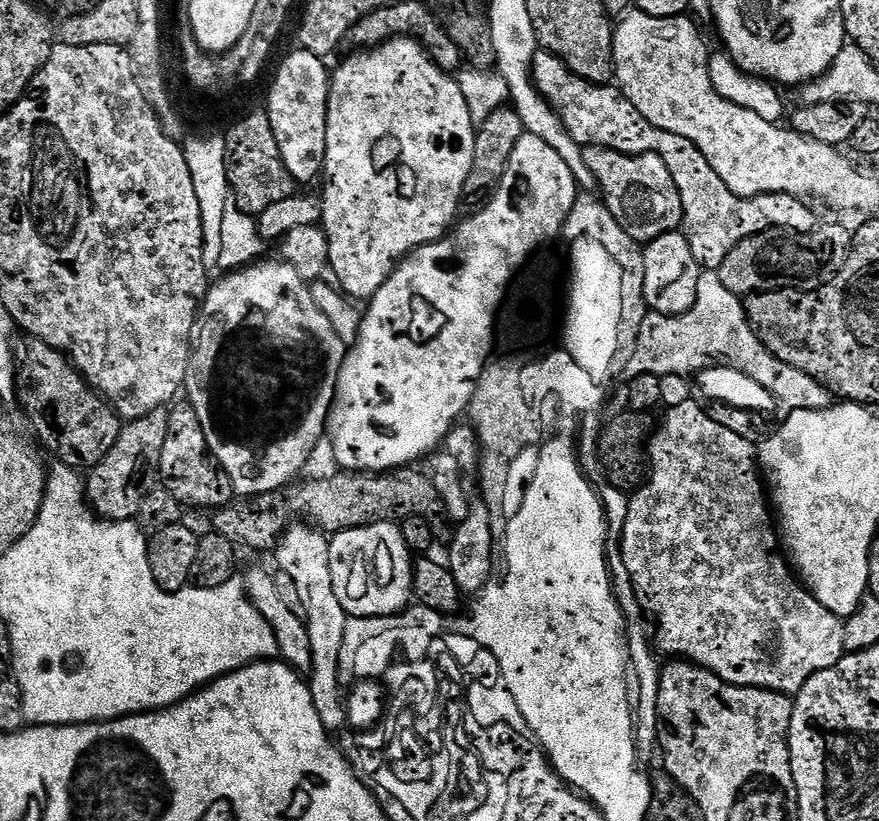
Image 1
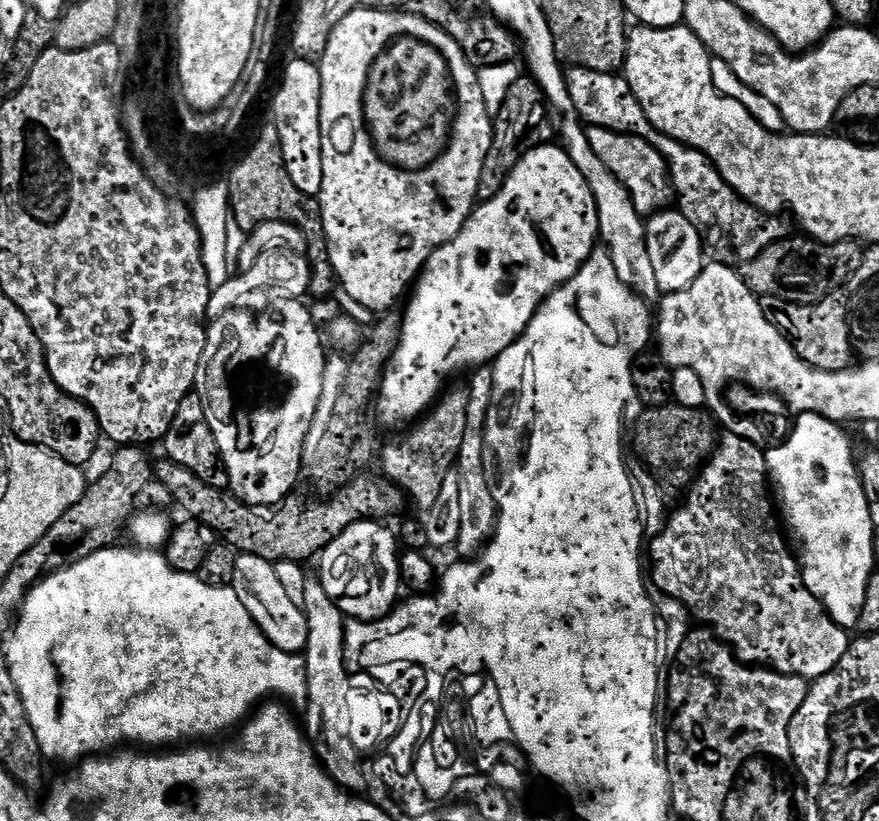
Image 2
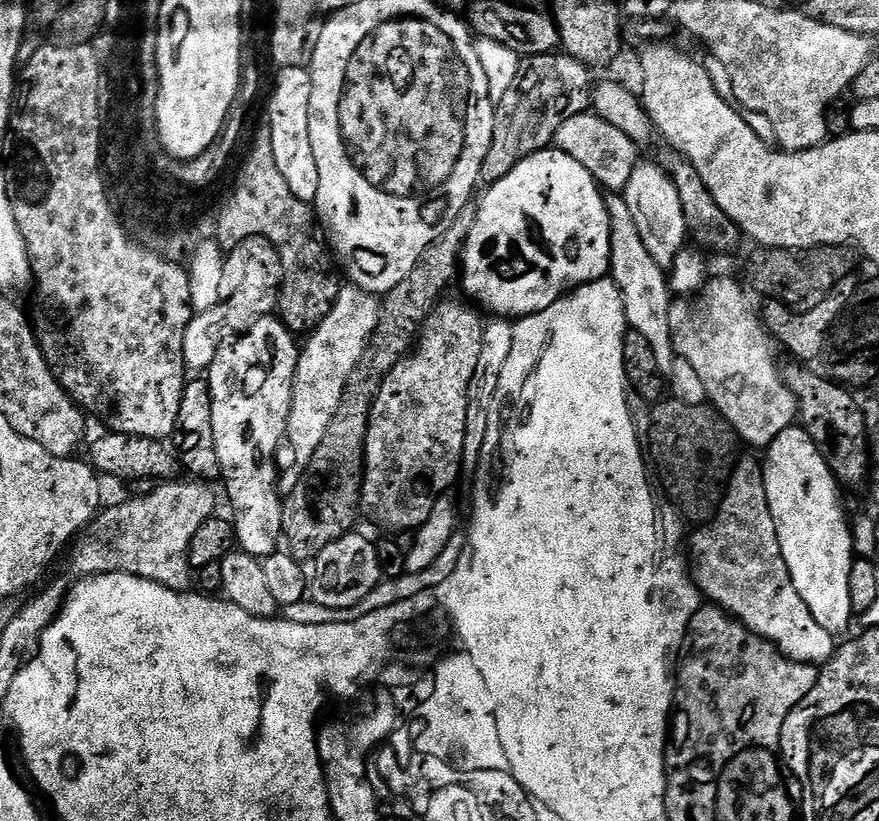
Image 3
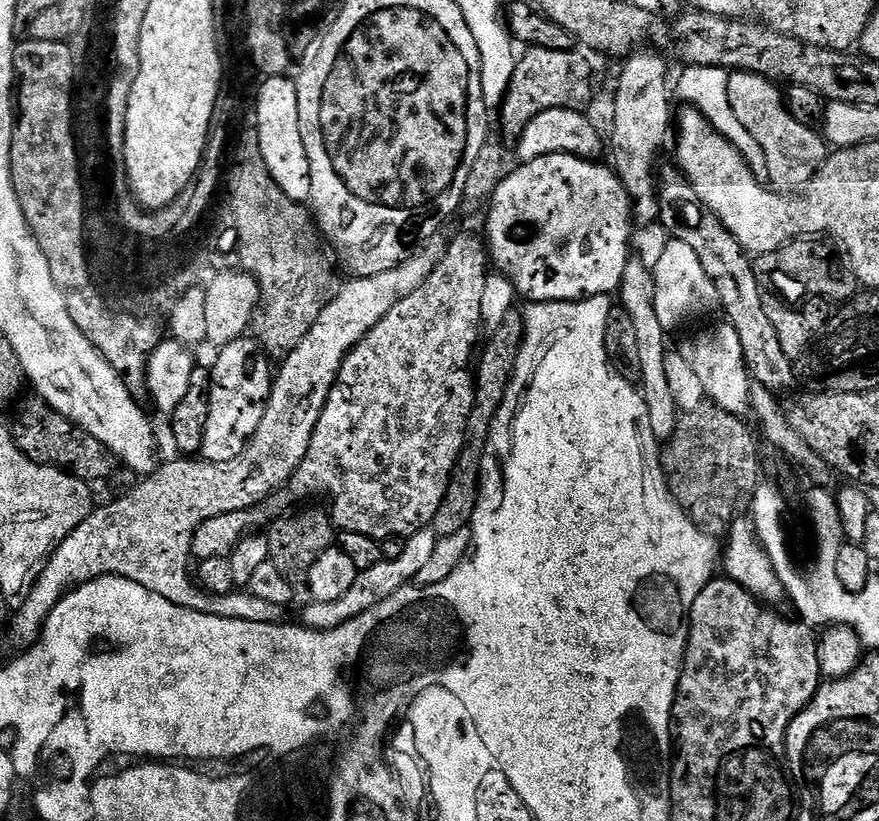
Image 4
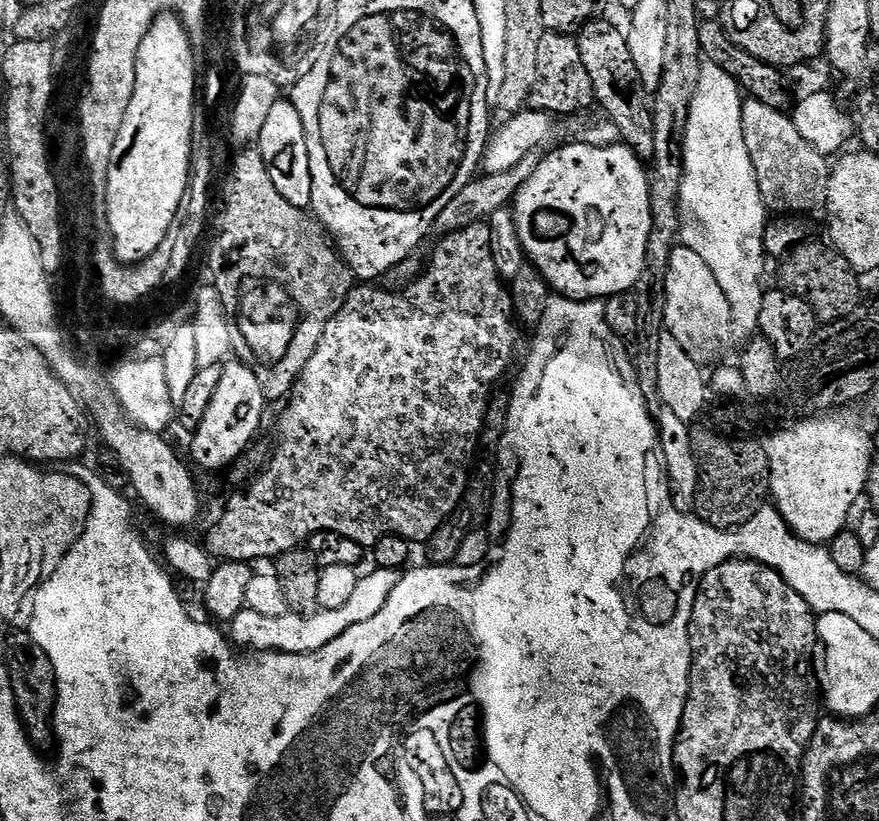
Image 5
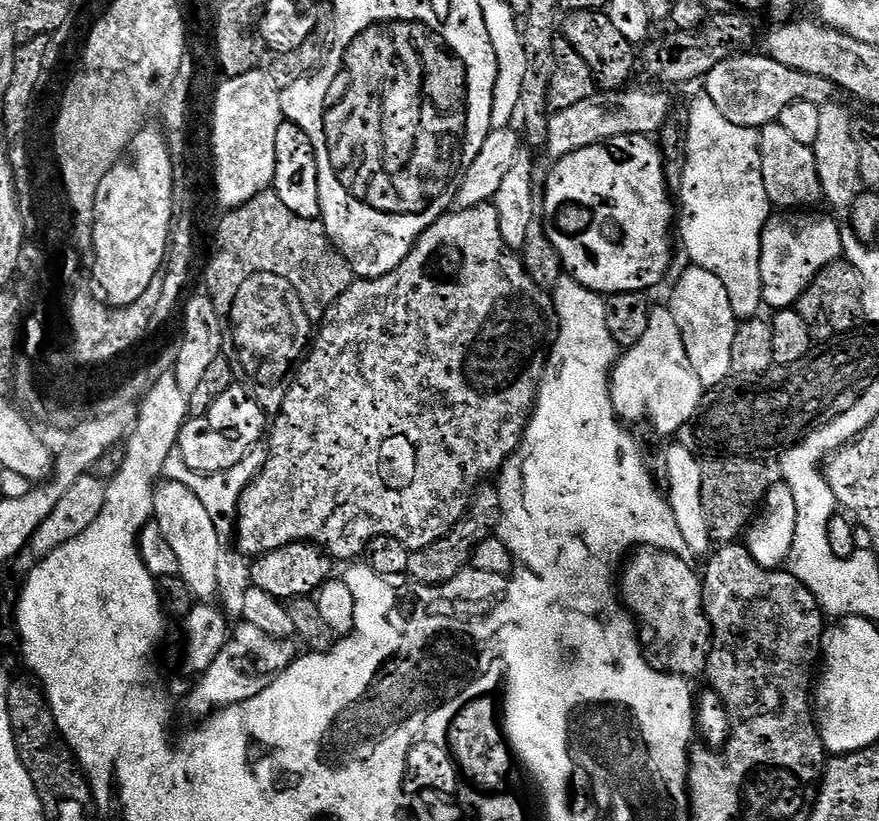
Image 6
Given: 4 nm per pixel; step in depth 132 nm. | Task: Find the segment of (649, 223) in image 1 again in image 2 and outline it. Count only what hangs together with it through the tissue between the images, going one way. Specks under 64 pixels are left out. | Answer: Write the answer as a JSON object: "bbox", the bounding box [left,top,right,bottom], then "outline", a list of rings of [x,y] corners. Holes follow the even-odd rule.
{"bbox":[587,127,670,214],"outline":[[[589,127],[587,129],[588,145],[602,158],[602,162],[620,180],[628,191],[633,207],[641,214],[653,214],[661,211],[670,200],[670,177],[660,152],[654,150],[642,138],[630,136],[627,132],[611,132],[605,128]]]}

